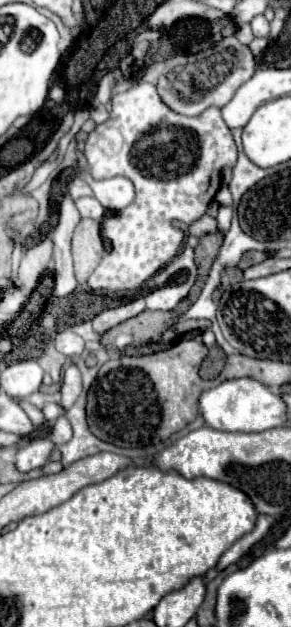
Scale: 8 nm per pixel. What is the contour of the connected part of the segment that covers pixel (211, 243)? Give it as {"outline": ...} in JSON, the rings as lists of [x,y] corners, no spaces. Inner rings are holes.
{"outline":[[[212,233],[206,237],[200,237],[200,243],[196,247],[196,265],[200,273],[208,273],[218,251],[222,247],[222,233]]]}

